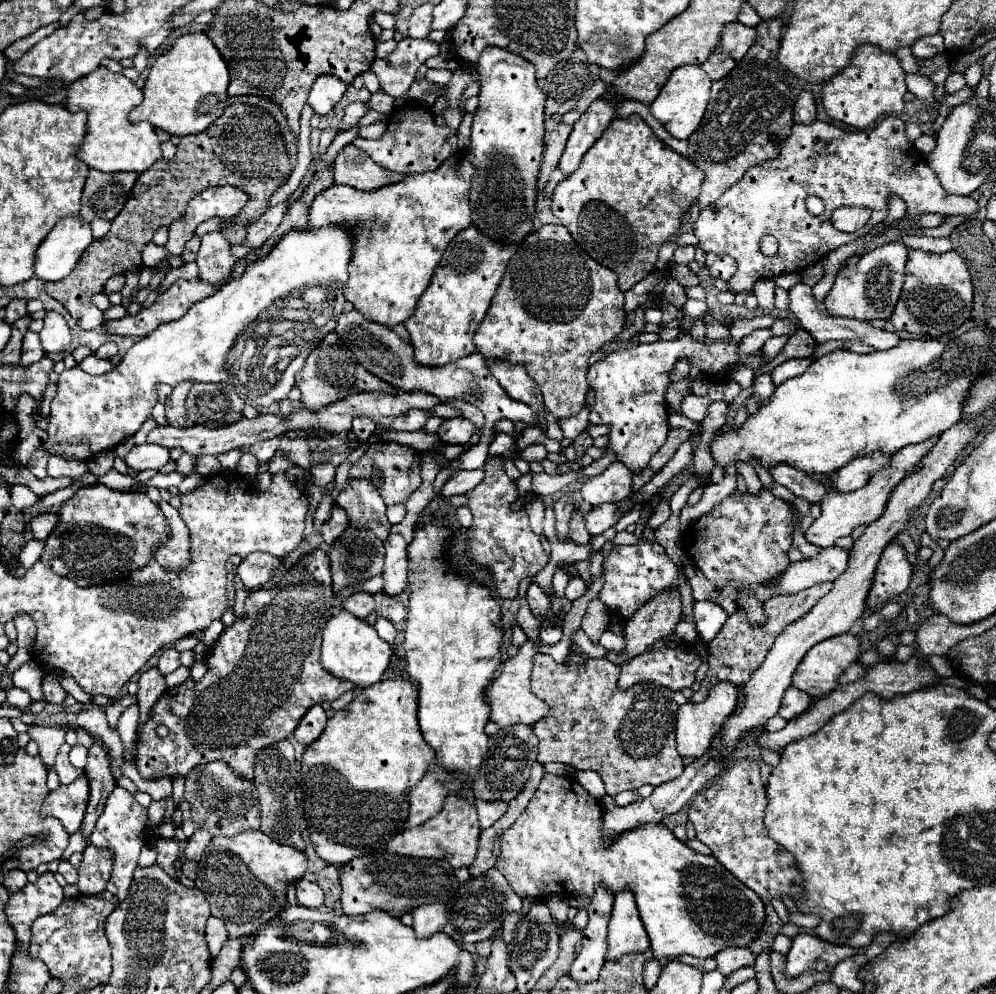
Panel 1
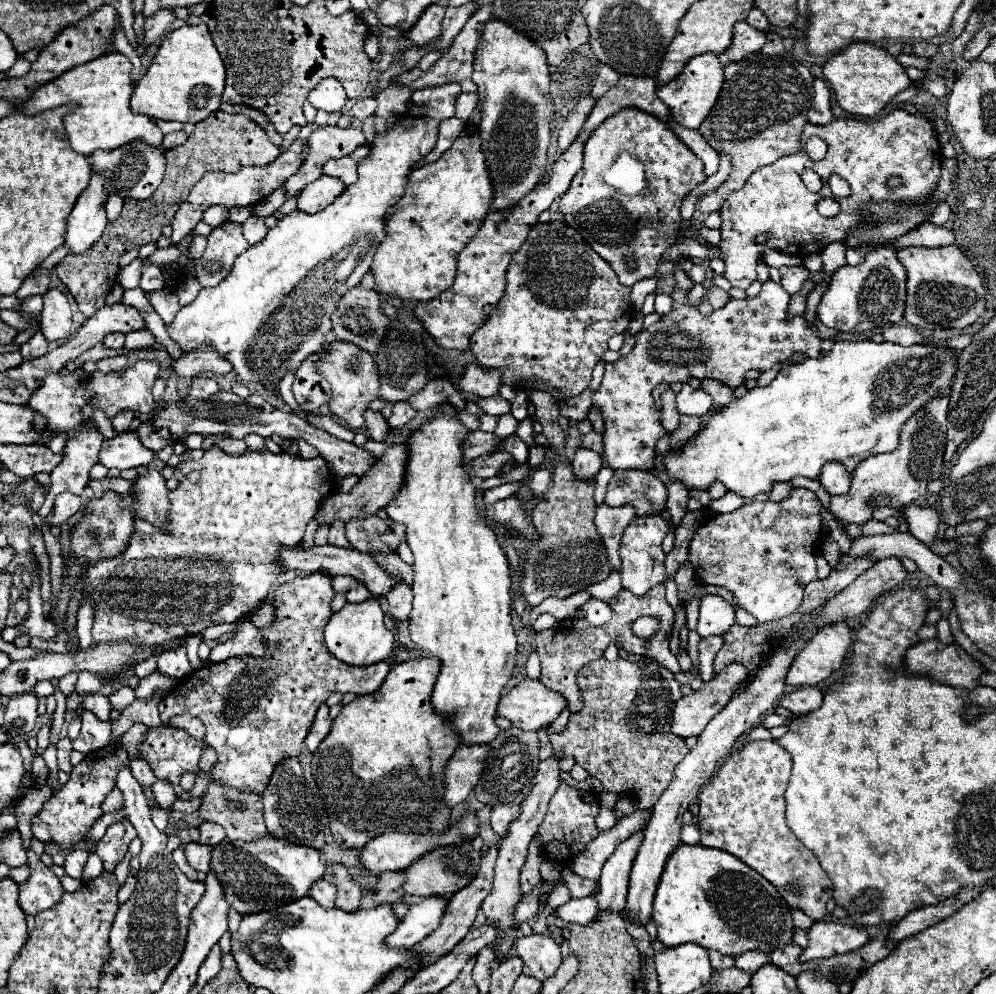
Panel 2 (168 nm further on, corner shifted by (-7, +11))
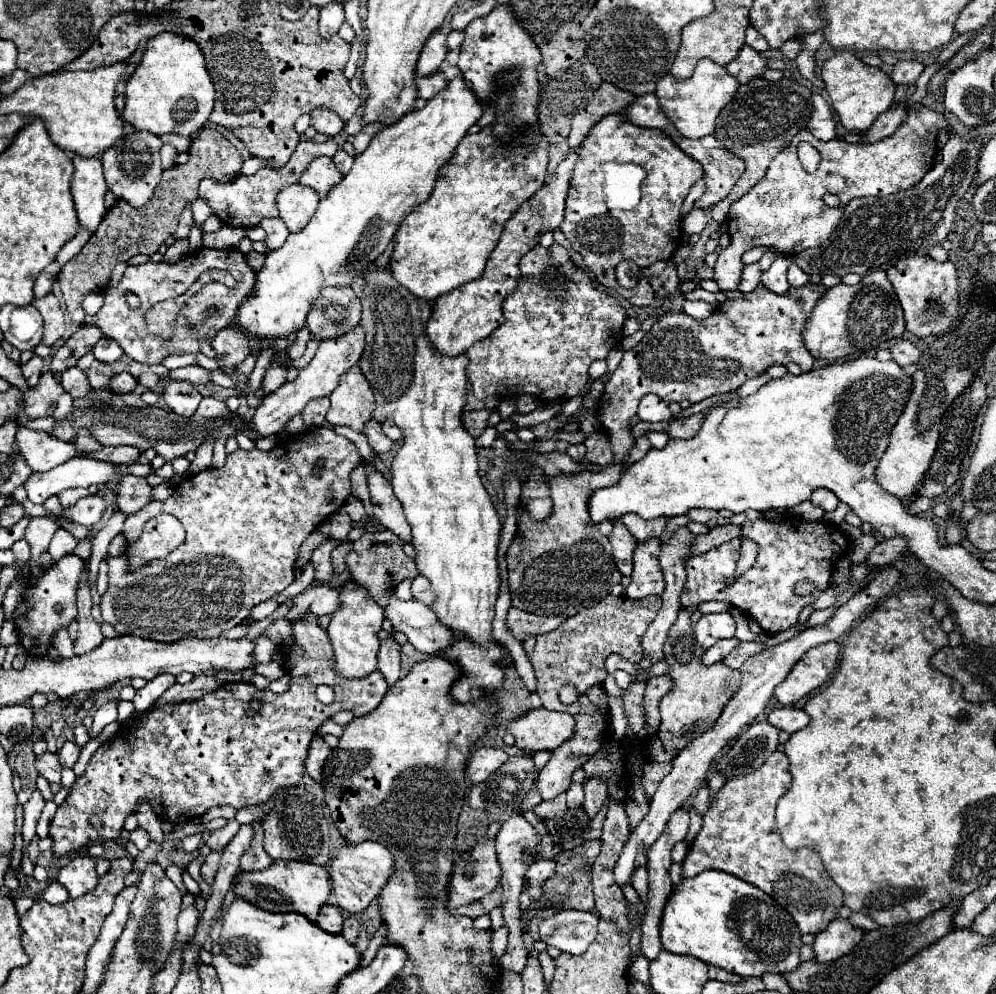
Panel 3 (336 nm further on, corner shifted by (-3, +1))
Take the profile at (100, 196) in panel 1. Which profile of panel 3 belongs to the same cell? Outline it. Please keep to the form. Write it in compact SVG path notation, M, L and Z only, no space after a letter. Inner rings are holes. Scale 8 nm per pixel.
M133 131L127 133L123 139L119 139L121 143L117 143L115 147L107 149L101 157L103 161L103 175L105 181L109 185L109 189L113 191L115 199L121 199L125 203L129 203L131 207L143 207L151 195L155 193L155 187L161 181L161 157L159 157L159 149L161 149L161 139L153 133L147 131Z

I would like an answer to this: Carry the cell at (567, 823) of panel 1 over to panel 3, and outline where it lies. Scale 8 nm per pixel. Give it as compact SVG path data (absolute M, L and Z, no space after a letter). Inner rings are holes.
M703 871L695 877L683 877L673 893L667 897L661 917L661 943L669 953L691 955L709 965L717 965L741 977L761 977L763 973L787 973L793 971L799 961L801 931L793 917L759 887L737 879L723 871Z

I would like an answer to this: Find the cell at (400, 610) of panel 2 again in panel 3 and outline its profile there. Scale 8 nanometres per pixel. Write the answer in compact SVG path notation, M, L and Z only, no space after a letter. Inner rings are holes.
M391 631L389 637L381 641L381 647L379 647L379 671L385 675L389 685L393 685L401 677L401 665L399 665L401 645L395 641L393 633L395 631Z

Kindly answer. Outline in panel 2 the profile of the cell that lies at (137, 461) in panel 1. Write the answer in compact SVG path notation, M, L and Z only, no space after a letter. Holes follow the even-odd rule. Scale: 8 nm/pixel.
M135 431L131 433L121 433L111 441L103 441L103 449L99 451L99 463L105 465L107 469L139 469L139 467L147 467L153 459L153 451L145 449L137 437Z

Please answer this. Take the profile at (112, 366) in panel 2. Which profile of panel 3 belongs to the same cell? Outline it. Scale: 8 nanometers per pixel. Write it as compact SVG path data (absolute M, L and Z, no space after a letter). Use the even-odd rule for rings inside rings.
M119 373L109 381L109 389L117 391L117 393L127 393L135 387L137 387L137 379L131 373Z

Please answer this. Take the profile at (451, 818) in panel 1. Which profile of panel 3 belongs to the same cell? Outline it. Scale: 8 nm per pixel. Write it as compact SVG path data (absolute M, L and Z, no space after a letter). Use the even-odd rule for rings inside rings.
M365 841L359 845L345 845L341 851L335 853L331 863L331 879L337 905L343 907L347 913L361 913L379 895L379 891L393 873L395 873L395 857L381 843Z

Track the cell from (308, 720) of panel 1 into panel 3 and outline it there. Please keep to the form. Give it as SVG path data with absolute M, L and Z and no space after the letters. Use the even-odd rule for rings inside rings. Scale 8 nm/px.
M317 733L315 737L313 737L313 741L311 741L311 747L309 747L309 755L307 755L307 759L305 759L305 769L307 769L307 773L315 779L315 781L319 781L321 783L321 767L323 767L323 763L325 763L325 759L327 759L327 755L331 753L331 747L323 741L323 737Z

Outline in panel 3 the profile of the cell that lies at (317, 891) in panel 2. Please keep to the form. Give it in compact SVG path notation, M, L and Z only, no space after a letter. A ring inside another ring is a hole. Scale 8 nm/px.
M327 903L327 905L323 905L321 911L319 911L317 925L319 925L321 929L329 931L329 933L339 933L339 931L341 931L341 925L343 925L343 915L341 915L341 911L339 911L335 905Z

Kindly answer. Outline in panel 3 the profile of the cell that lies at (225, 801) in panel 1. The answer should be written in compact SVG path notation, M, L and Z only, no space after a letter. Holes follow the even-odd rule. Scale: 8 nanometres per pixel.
M253 821L251 827L255 831L255 835L253 835L255 839L251 841L249 849L241 855L241 869L243 871L259 871L259 869L269 867L273 863L273 859L263 849L263 827L261 827L261 821Z

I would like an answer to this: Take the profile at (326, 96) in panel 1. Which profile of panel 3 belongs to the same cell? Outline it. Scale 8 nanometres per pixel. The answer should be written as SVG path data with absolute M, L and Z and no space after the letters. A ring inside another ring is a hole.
M319 107L311 111L311 125L317 129L317 133L325 133L325 135L337 135L343 129L343 121L337 113L333 113L331 109Z

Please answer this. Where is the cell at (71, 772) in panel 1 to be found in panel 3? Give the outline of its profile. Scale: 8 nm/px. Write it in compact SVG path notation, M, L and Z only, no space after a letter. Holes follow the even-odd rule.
M45 753L37 757L37 771L51 783L61 783L61 763L57 753Z

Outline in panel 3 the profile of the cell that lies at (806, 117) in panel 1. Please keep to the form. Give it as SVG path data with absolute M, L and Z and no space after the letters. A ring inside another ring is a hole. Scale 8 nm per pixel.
M813 93L813 115L807 123L807 129L813 137L825 141L825 139L833 139L835 137L835 121L833 121L833 113L827 105L827 101L819 95L819 93Z

